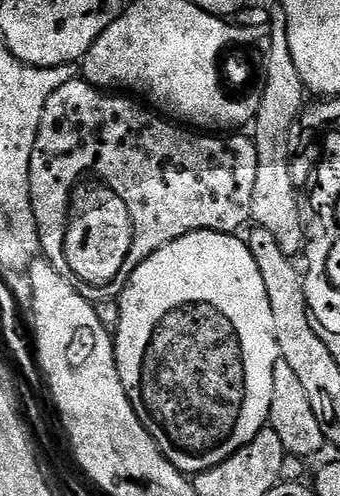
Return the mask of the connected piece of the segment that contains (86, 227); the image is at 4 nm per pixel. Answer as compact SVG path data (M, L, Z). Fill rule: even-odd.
M77 77L59 84L49 96L46 94L39 111L41 124L38 127L36 124L33 151L29 154L29 198L33 201L40 250L46 251L50 255L46 256L61 269L67 268L67 249L71 249L75 241L85 249L85 259L97 259L97 267L105 267L105 263L101 263L105 251L97 251L97 184L101 181L104 188L111 189L126 204L133 227L131 249L138 255L156 250L161 243L176 236L186 228L186 221L195 229L213 229L222 224L221 221L233 220L237 205L248 204L252 195L257 153L248 136L223 138L205 131L207 129L162 117L148 106L140 107L136 98L116 99L109 94L113 93L106 93L83 77ZM176 139L181 142L178 151L174 151ZM73 223L81 223L81 231L77 231Z

